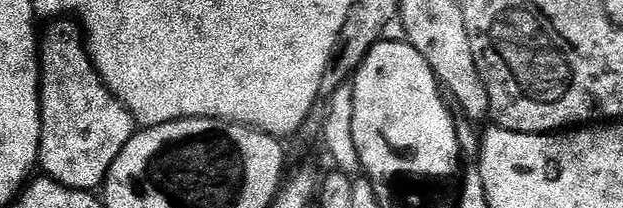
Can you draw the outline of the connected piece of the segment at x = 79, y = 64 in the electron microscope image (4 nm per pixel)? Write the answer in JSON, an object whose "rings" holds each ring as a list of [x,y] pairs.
{"rings":[[[60,17],[46,24],[47,28],[42,28],[41,38],[37,43],[39,52],[39,112],[41,113],[41,141],[39,142],[39,161],[38,166],[43,167],[42,174],[48,179],[57,181],[66,187],[72,187],[78,191],[94,192],[96,189],[102,188],[109,169],[113,165],[113,161],[117,161],[117,157],[121,153],[121,149],[125,149],[125,145],[135,135],[137,124],[135,118],[129,113],[129,109],[125,109],[125,105],[121,105],[121,101],[115,94],[108,89],[103,83],[103,78],[97,73],[97,69],[91,63],[91,57],[87,54],[85,46],[85,36],[82,27],[71,17]]]}

